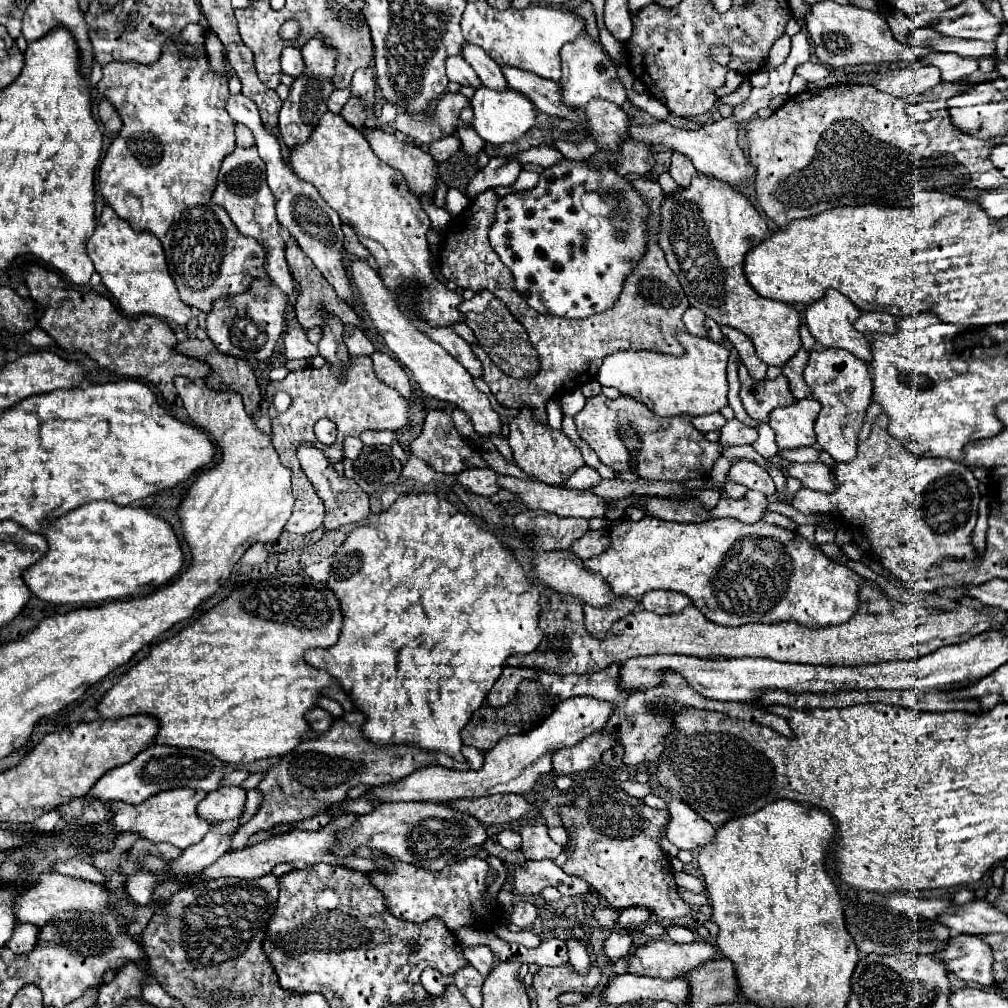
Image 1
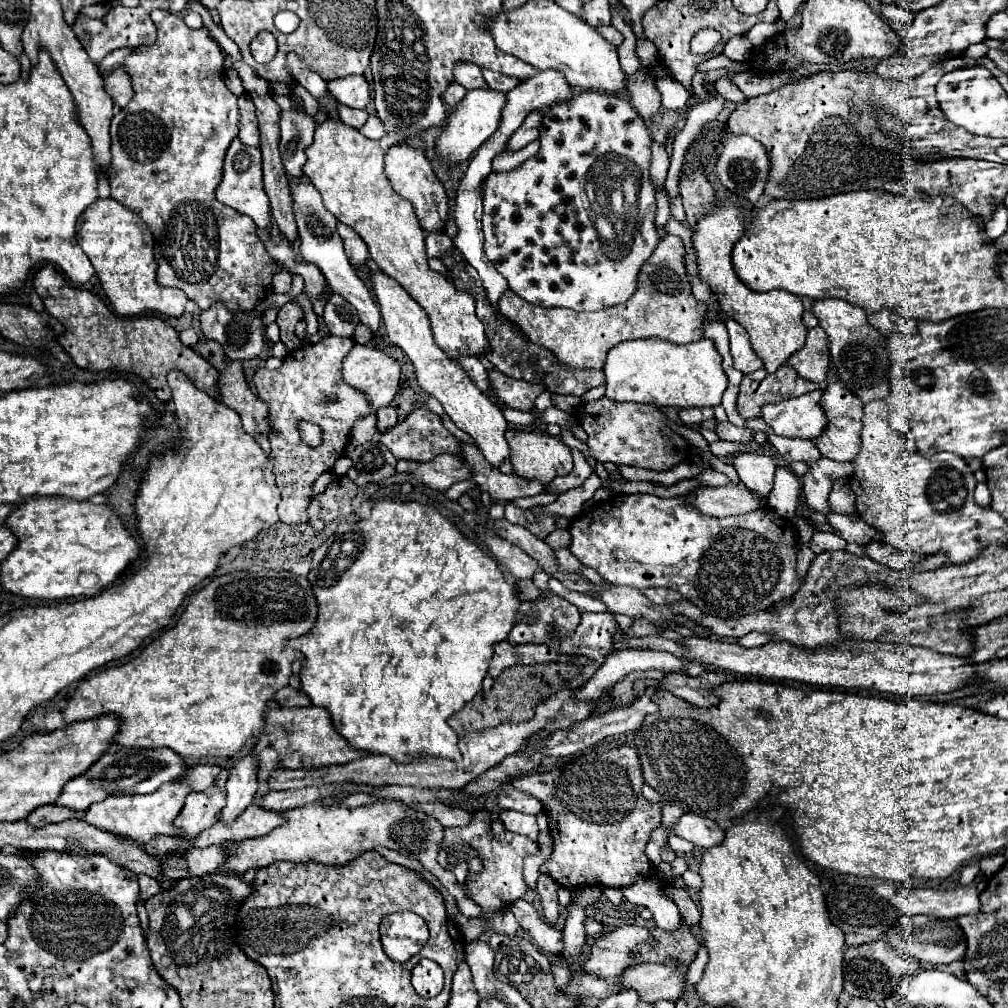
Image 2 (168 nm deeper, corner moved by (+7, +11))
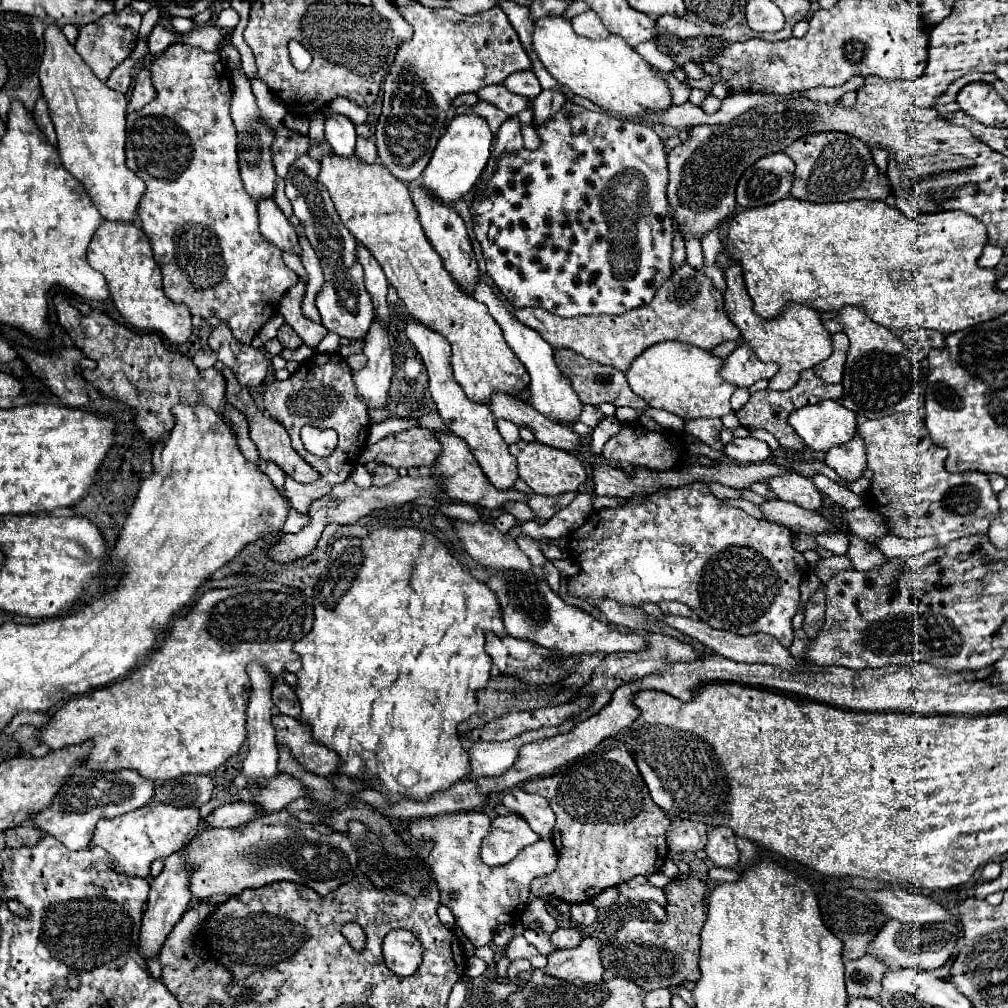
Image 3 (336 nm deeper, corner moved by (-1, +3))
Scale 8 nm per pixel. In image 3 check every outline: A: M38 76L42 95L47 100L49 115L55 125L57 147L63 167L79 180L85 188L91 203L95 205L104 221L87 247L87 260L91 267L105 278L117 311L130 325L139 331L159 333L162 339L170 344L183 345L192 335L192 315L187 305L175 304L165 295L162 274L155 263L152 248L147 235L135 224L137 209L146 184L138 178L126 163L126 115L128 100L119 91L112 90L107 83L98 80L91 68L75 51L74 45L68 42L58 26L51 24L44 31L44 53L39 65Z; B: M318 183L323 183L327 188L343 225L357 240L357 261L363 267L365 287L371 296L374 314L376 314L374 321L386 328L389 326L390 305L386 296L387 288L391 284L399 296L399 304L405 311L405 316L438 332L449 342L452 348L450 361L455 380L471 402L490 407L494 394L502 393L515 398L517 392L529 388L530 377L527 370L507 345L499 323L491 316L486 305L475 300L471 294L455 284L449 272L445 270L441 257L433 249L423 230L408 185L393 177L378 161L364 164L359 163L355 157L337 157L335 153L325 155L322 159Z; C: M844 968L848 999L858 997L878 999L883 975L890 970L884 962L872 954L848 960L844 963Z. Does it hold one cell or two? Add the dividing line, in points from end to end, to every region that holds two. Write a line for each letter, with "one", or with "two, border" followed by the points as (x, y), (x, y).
A: two, border (104, 221), (116, 220), (134, 223)
B: two, border (358, 244), (360, 243), (370, 253), (389, 284)
C: one

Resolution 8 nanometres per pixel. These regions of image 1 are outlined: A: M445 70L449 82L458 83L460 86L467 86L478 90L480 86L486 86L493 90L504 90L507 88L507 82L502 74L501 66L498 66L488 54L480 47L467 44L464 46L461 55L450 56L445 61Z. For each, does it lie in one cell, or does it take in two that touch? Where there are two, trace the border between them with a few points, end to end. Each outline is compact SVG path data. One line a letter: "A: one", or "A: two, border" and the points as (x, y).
A: two, border (461, 55), (473, 70), (482, 85)

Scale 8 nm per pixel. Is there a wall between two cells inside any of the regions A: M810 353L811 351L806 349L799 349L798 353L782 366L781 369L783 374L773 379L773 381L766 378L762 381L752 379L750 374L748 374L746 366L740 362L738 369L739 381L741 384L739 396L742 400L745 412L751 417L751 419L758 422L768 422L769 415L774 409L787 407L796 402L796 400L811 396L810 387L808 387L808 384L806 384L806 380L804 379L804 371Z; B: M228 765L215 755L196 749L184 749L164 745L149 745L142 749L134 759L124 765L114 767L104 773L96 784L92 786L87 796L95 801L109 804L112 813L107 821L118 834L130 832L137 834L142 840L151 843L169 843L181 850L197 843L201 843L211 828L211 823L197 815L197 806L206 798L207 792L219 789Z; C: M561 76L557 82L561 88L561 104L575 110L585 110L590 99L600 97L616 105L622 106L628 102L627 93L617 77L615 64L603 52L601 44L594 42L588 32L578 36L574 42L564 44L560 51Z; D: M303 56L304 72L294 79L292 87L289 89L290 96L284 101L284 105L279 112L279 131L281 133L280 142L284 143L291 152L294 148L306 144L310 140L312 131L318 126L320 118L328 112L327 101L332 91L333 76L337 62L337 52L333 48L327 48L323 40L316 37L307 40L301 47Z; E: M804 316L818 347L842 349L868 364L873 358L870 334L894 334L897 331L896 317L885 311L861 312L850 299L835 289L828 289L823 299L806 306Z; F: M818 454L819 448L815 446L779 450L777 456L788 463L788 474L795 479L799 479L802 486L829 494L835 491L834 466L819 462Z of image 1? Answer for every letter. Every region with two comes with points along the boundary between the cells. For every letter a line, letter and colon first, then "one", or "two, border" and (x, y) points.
A: two, border (784, 374), (791, 393), (797, 399)
B: two, border (206, 792), (197, 787), (177, 786), (158, 791), (138, 804), (122, 800), (109, 804)
C: one
D: one
E: two, border (861, 312), (853, 325), (869, 336)
F: two, border (817, 461), (792, 462), (788, 464)

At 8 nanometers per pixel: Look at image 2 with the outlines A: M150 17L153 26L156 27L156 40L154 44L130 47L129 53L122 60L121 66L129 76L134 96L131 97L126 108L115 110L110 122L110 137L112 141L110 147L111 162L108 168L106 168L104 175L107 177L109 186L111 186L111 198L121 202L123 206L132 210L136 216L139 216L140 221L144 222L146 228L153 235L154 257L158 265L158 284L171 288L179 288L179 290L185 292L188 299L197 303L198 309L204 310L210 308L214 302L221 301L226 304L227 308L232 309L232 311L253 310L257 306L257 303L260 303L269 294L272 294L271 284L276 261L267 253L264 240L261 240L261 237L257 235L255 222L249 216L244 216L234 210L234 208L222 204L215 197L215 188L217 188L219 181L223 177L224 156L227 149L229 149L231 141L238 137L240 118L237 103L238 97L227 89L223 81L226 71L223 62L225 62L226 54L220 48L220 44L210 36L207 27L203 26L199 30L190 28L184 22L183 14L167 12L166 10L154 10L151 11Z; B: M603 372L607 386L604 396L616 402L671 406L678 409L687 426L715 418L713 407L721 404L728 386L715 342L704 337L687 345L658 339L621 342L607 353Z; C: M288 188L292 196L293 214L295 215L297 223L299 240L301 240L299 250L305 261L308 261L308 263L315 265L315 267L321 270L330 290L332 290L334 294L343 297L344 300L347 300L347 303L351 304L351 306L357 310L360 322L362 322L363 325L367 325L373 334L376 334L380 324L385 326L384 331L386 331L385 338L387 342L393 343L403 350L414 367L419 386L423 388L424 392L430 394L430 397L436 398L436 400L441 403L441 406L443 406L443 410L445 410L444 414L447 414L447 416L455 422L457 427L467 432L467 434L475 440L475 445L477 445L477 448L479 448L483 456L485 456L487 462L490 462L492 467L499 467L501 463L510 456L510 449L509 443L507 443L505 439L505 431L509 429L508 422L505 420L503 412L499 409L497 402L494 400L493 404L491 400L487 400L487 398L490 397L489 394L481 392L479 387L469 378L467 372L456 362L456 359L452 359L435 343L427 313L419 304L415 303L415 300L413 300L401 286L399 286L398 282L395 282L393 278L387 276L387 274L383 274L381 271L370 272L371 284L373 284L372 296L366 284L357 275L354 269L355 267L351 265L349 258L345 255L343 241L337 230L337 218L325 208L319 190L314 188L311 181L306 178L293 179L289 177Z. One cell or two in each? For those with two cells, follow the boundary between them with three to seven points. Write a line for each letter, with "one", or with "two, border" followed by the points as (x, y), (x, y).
A: one
B: two, border (712, 407), (687, 406), (678, 409)
C: two, border (373, 296), (378, 310), (381, 323)

